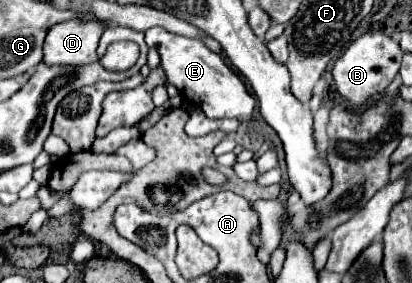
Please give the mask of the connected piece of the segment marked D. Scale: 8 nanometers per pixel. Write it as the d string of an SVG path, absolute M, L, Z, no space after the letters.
M71 19L57 23L49 29L43 45L43 61L47 65L85 65L93 63L97 57L97 43L103 31L107 29L105 21L81 21L81 19Z

